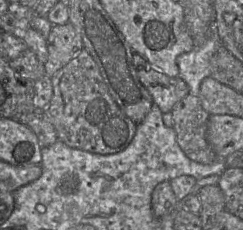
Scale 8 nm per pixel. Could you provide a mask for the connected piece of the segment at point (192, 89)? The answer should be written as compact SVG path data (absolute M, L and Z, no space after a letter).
M216 23L206 42L194 47L191 51L177 57L179 77L189 86L189 93L198 96L200 85L206 77L211 77L210 57L219 47L224 47L216 30Z

